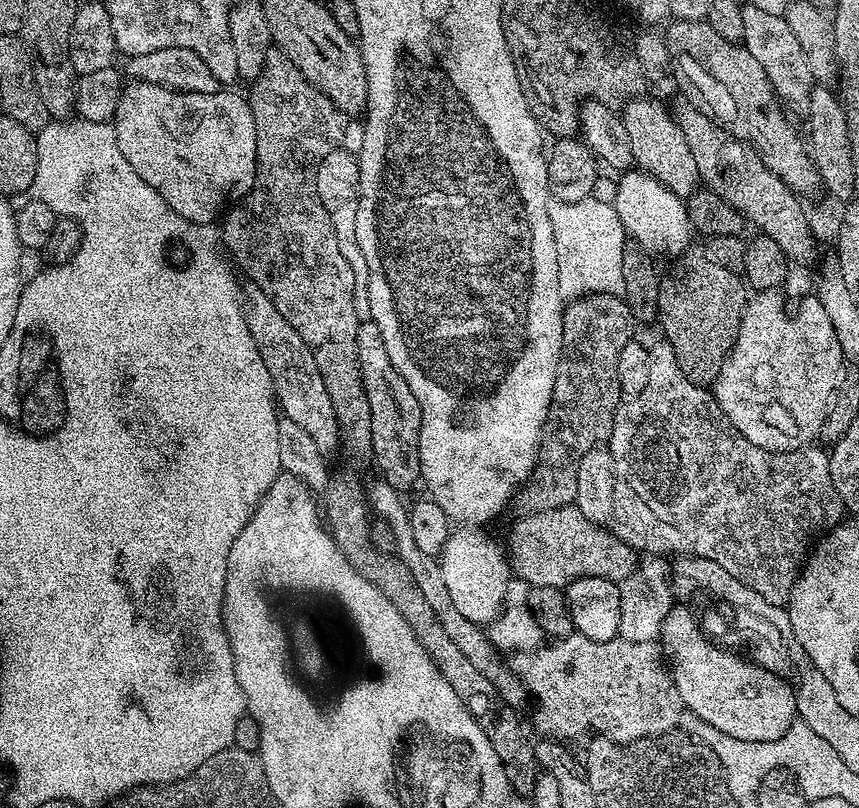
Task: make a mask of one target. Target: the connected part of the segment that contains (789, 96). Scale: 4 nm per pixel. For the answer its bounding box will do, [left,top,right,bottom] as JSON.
[741,7,814,113]

